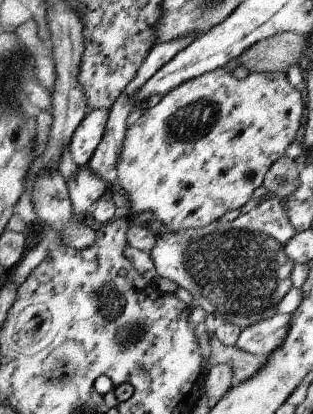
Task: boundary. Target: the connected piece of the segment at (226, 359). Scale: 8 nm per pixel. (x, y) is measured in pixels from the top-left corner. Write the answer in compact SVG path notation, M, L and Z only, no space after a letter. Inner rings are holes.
M216 337L210 339L210 347L211 353L208 358L211 359L211 365L225 363L233 369L233 388L251 379L269 359L268 356L259 358L252 353L241 351L237 346L227 347L219 343Z

